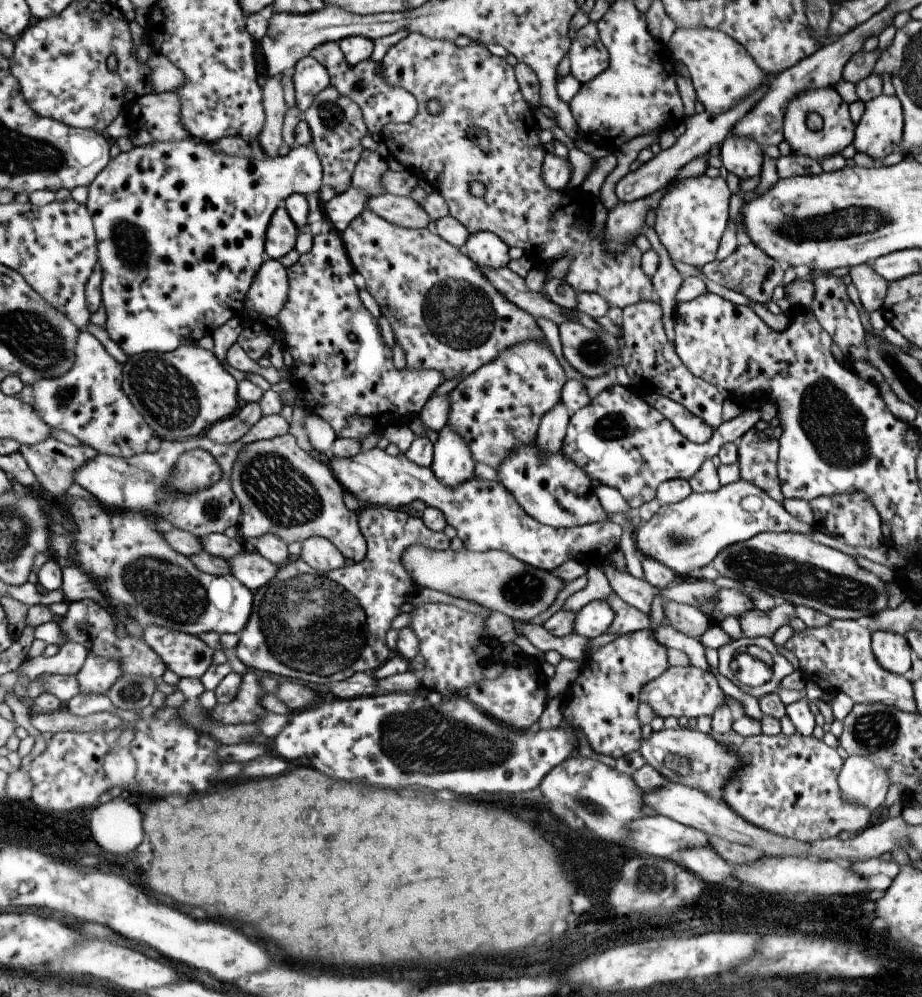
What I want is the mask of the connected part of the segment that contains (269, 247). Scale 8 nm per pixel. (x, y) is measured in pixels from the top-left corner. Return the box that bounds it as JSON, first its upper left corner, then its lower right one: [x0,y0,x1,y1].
[265,206,298,260]

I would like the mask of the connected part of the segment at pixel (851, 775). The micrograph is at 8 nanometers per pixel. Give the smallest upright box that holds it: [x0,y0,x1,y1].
[838,756,890,812]

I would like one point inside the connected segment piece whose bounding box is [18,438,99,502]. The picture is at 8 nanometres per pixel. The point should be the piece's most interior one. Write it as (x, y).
(52, 462)

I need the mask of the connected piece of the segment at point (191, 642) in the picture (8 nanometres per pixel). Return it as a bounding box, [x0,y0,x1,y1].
[142,624,215,678]

